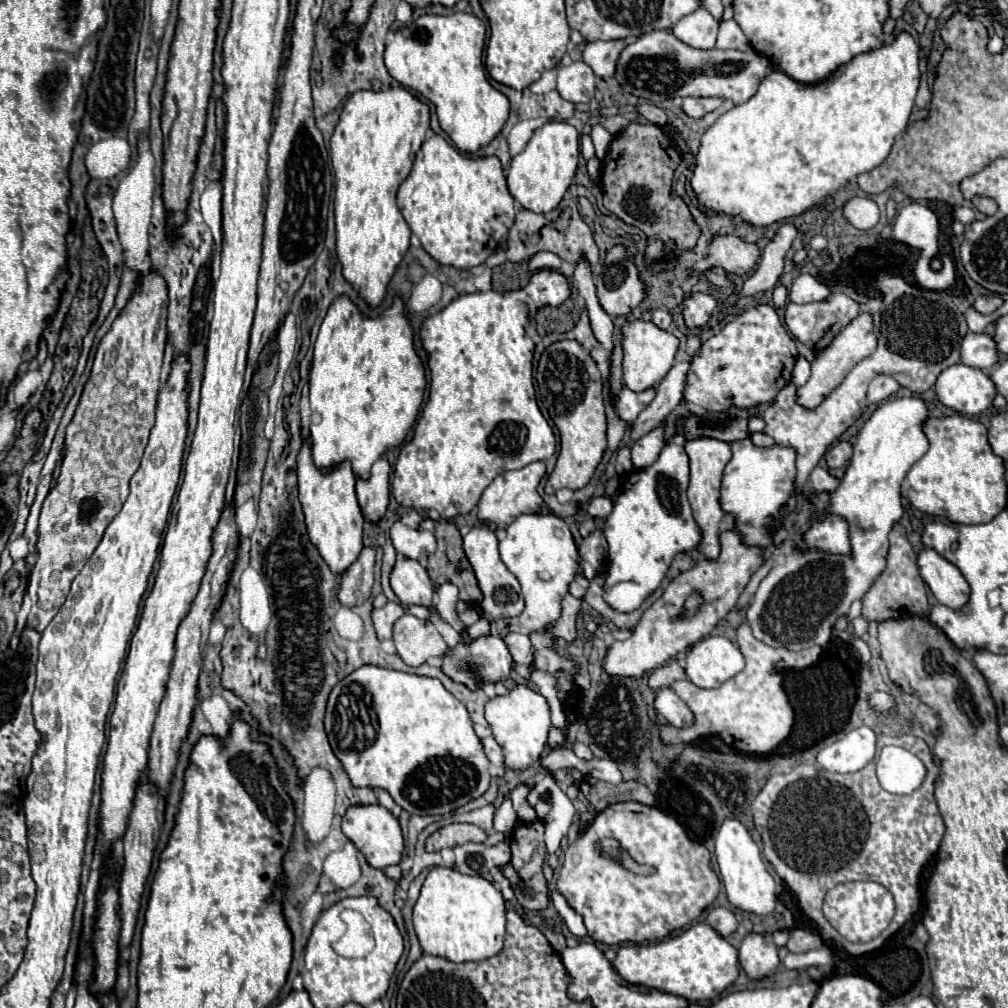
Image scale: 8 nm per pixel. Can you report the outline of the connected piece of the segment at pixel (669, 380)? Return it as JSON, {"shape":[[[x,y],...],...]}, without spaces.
{"shape":[[[690,361],[674,363],[668,375],[660,381],[654,401],[638,415],[636,423],[632,425],[632,441],[638,441],[642,435],[654,429],[660,421],[664,421],[672,413],[672,409],[682,401],[688,369],[690,369]]]}

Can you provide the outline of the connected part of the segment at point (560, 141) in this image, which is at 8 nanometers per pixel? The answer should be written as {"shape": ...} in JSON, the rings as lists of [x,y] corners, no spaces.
{"shape":[[[548,121],[538,127],[528,141],[528,147],[512,157],[512,165],[508,171],[508,189],[522,207],[542,213],[552,211],[562,201],[566,189],[570,187],[576,167],[578,167],[578,131],[566,121]]]}

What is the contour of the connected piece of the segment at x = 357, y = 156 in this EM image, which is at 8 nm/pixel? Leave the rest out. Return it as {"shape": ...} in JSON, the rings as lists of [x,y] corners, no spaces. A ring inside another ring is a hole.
{"shape":[[[390,87],[386,91],[356,91],[346,101],[330,139],[336,177],[336,253],[344,279],[370,307],[384,301],[386,287],[410,247],[412,233],[396,207],[396,191],[408,177],[428,129],[428,107],[404,87]]]}

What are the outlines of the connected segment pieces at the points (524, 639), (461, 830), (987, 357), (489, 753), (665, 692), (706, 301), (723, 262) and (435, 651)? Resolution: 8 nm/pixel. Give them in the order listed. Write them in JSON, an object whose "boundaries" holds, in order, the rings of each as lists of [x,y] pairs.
{"boundaries":[[[[510,633],[504,639],[506,639],[510,653],[514,657],[514,663],[516,663],[516,667],[514,667],[516,675],[520,675],[524,681],[530,681],[530,673],[534,667],[534,653],[536,653],[536,649],[530,643],[530,637],[522,635],[522,633]]],[[[452,823],[446,825],[438,831],[434,831],[428,841],[426,841],[426,851],[440,851],[444,847],[456,847],[468,841],[474,843],[482,843],[486,839],[486,833],[476,827],[476,825],[468,825],[468,823]]],[[[968,333],[962,341],[962,363],[990,371],[1000,361],[994,337],[988,333]]],[[[484,737],[484,739],[482,739],[482,745],[484,745],[484,751],[486,751],[486,757],[488,757],[494,765],[504,767],[504,755],[502,755],[500,745],[498,745],[492,737]]],[[[660,687],[656,691],[654,707],[674,727],[688,727],[694,721],[692,711],[686,707],[686,703],[682,703],[682,699],[678,695],[674,695],[674,691],[670,687]]],[[[692,293],[684,299],[684,317],[688,328],[702,328],[708,323],[710,315],[718,307],[718,299],[710,293]]],[[[716,235],[708,243],[710,253],[714,253],[714,263],[724,267],[728,273],[746,275],[754,269],[760,249],[754,243],[746,243],[734,235]]],[[[410,613],[394,623],[394,645],[406,665],[418,667],[428,657],[442,657],[448,651],[446,641],[428,619],[418,619]]]]}

